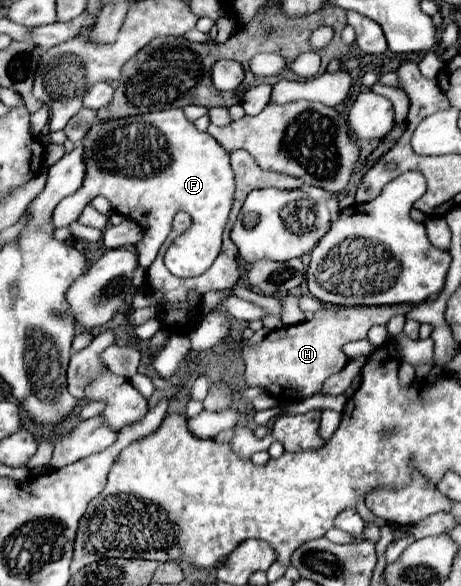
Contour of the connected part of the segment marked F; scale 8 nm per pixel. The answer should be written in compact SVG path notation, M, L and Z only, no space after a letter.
M171 108L109 122L97 120L83 138L83 146L87 164L85 182L53 210L51 224L55 228L69 226L85 204L95 196L105 196L115 212L149 230L149 240L137 242L139 264L147 268L169 236L177 212L169 215L178 208L193 218L193 228L167 248L165 266L179 278L199 276L209 270L221 251L223 228L233 206L235 180L229 154L207 132L199 132L181 108Z

